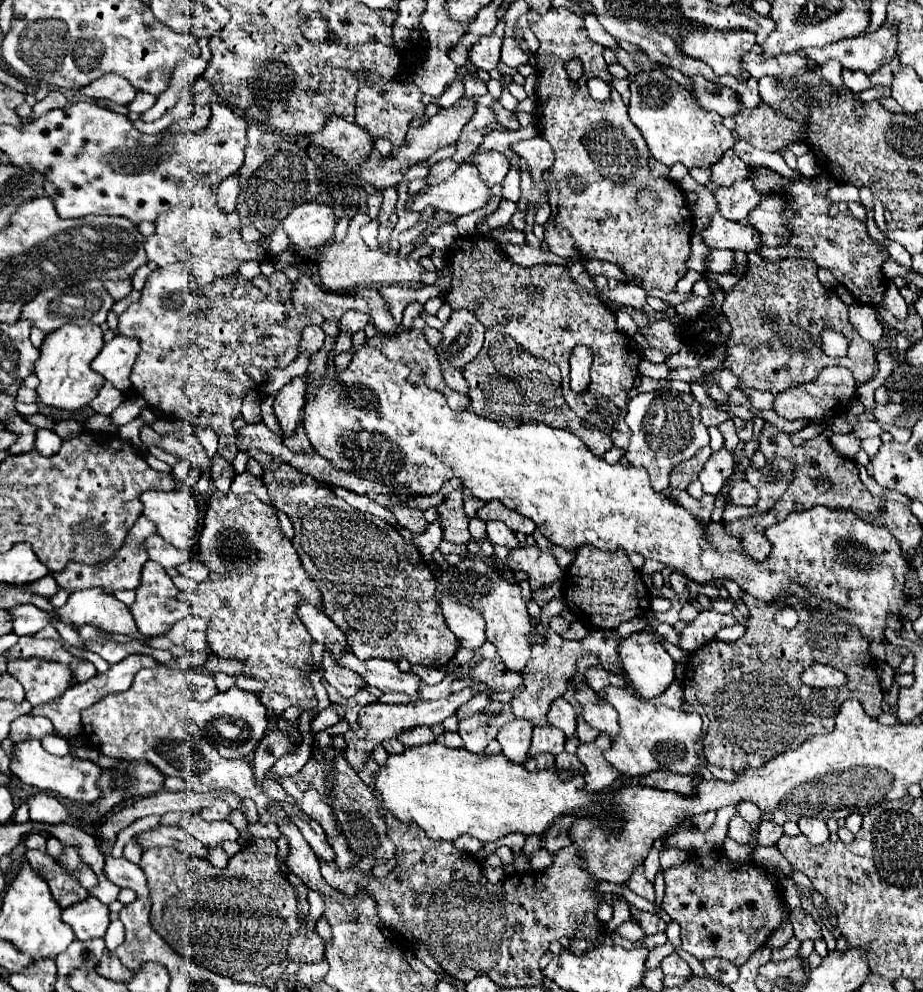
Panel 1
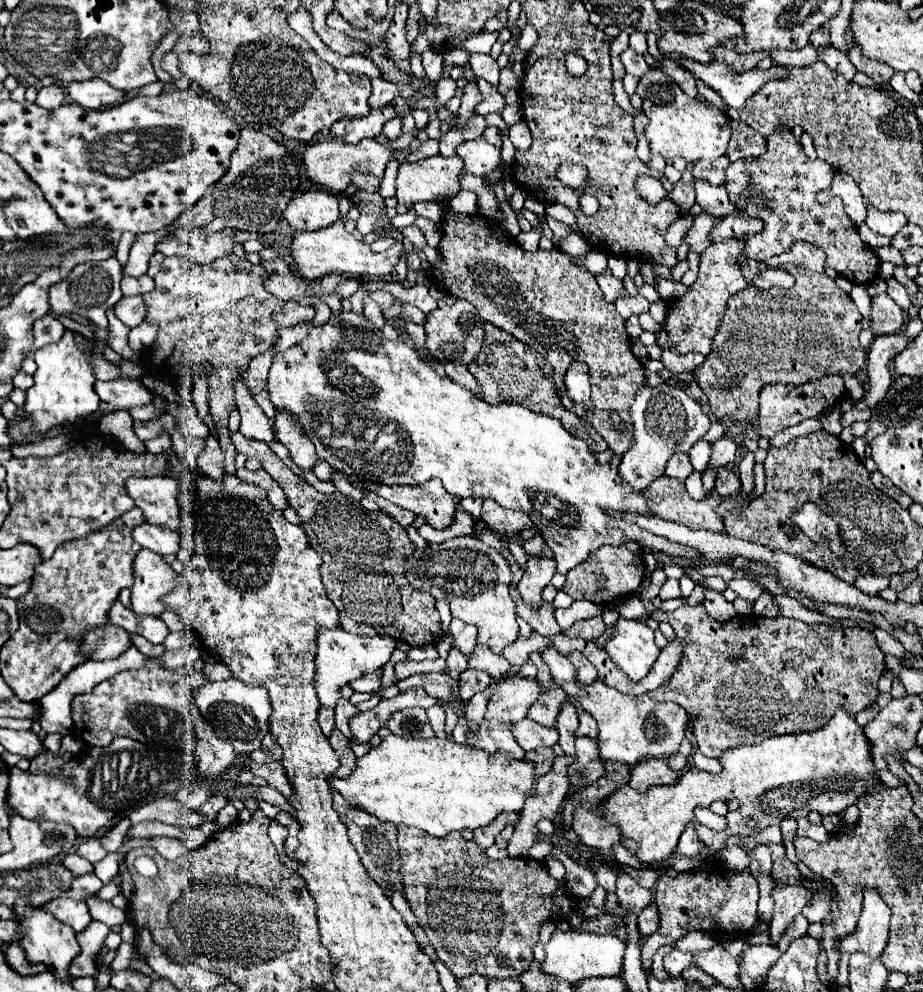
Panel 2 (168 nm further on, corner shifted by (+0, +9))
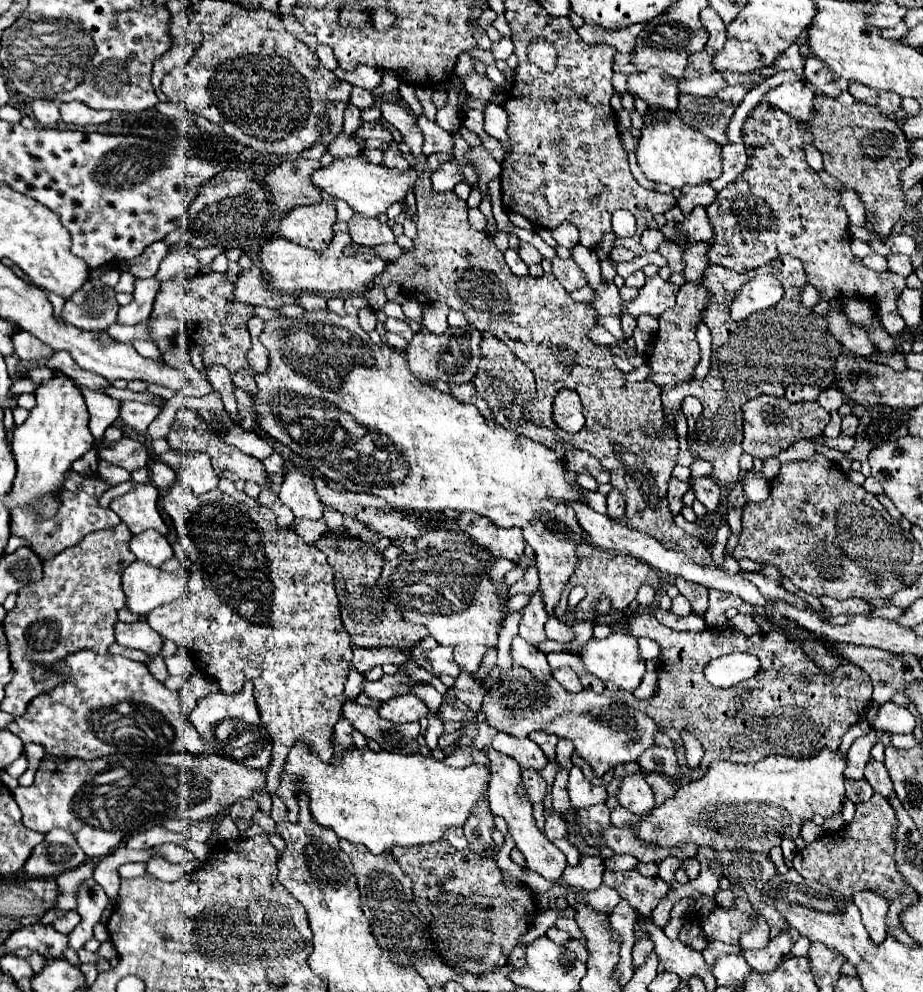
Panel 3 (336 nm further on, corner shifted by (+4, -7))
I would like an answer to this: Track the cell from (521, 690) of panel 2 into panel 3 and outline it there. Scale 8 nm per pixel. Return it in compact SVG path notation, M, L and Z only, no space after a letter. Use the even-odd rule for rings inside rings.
M517 664L503 672L499 682L489 688L483 700L483 712L489 726L517 738L543 730L571 740L577 754L593 768L595 776L603 776L617 764L635 762L641 752L653 746L653 734L659 732L659 726L639 710L619 708L613 698L593 690L581 690L577 694L567 692L553 676L537 680L527 668Z

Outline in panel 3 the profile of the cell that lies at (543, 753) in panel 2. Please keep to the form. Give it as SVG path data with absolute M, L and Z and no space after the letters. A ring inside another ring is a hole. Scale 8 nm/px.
M523 770L521 772L521 786L523 786L523 792L531 804L543 802L547 796L547 782L539 776L537 770Z

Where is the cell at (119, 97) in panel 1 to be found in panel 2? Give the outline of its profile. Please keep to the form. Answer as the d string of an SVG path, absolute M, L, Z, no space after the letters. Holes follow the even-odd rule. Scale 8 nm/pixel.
M91 78L87 82L71 82L67 92L77 104L91 110L103 110L125 100L125 92L109 86L99 78Z

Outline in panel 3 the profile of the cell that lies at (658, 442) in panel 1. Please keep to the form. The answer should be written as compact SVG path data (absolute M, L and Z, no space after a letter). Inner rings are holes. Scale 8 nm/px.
M611 490L607 494L607 510L611 518L621 518L625 514L625 498L619 490Z

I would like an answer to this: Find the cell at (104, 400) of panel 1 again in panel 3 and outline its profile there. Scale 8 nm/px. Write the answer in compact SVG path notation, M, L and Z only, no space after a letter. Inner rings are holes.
M125 402L121 406L121 418L127 426L131 426L137 432L147 432L149 424L157 418L157 414L161 412L161 408L157 406L147 406L141 402Z

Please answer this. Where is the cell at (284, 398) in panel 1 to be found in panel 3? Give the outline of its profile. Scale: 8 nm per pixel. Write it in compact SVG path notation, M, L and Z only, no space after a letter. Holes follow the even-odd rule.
M297 468L285 476L279 498L293 510L295 520L319 520L323 516L323 504L317 500L313 480Z

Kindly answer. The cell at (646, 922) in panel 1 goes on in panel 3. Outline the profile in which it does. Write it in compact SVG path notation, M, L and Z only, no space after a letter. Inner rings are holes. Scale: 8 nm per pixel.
M641 936L633 946L633 970L641 968L641 964L645 964L651 952L653 952L653 942L649 942L647 936Z

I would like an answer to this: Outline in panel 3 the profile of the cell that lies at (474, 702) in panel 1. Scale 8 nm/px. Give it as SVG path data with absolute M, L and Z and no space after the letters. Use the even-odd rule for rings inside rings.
M461 670L461 674L455 680L455 696L465 702L471 710L479 712L481 710L481 700L485 696L485 692L489 691L489 687L483 686L481 682L477 682L477 678L473 678L473 674Z

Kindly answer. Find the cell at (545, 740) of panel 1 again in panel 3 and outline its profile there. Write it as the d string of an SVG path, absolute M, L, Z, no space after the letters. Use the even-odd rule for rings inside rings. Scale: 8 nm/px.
M497 734L491 742L491 746L497 752L503 752L507 756L511 756L513 760L517 760L517 764L521 766L521 770L533 768L533 770L541 770L547 766L547 758L541 752L541 748L531 742L529 738L515 738L509 734Z

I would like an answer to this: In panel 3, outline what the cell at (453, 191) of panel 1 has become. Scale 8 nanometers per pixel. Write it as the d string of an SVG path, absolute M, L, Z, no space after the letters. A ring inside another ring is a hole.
M355 156L355 158L341 158L341 160L335 158L329 166L313 172L311 182L319 190L329 194L331 198L347 202L353 212L363 214L363 216L379 216L393 202L401 202L407 196L409 190L415 192L417 176L419 174L415 170L397 172L397 170L391 170L391 168L385 168L385 166L375 166L375 164Z

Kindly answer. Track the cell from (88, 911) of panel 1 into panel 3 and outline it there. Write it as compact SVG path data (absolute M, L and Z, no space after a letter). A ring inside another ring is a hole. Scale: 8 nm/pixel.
M31 924L31 926L19 928L7 938L5 950L17 950L17 948L29 948L49 960L63 954L63 950L67 948L67 936L59 934L51 926Z

